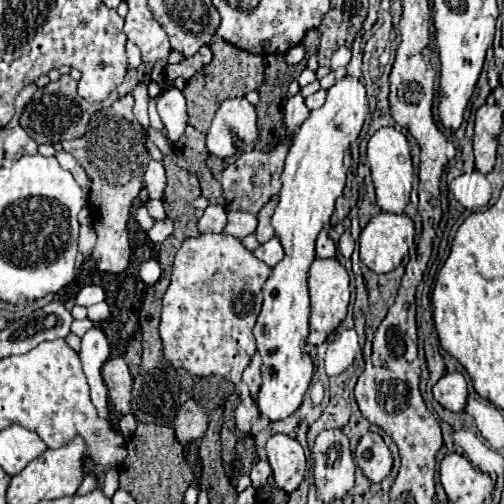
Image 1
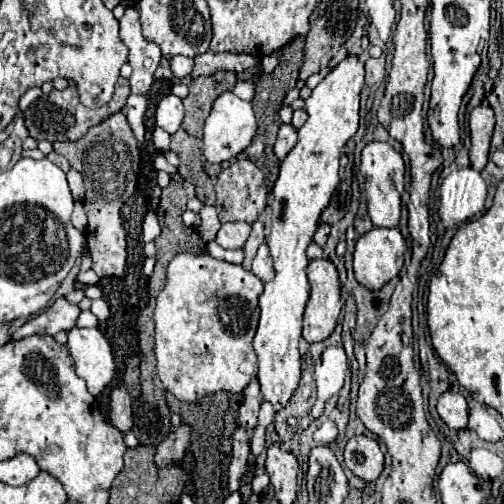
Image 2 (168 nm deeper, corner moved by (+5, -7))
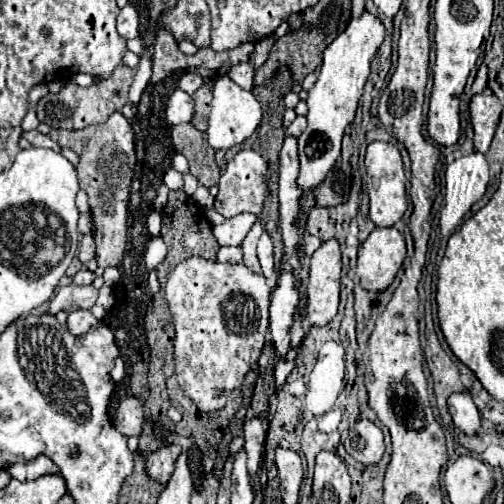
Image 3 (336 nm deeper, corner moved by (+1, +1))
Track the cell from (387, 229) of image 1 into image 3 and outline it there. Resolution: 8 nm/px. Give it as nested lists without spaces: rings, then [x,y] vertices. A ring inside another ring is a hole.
[[[375,228],[361,244],[357,258],[357,276],[361,286],[371,292],[387,288],[407,256],[405,236],[395,228]]]

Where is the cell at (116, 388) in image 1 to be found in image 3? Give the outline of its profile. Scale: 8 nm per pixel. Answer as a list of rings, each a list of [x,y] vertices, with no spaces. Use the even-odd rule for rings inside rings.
[[[125,396],[119,402],[113,424],[125,436],[139,436],[143,424],[143,402],[135,396]]]

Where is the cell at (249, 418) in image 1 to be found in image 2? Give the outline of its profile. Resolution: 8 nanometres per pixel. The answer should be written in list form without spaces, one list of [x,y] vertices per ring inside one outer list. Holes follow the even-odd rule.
[[[239,426],[233,434],[233,452],[231,452],[231,464],[229,464],[229,470],[227,470],[229,494],[239,490],[241,476],[247,468],[247,458],[249,458],[249,434],[245,432],[245,428]]]

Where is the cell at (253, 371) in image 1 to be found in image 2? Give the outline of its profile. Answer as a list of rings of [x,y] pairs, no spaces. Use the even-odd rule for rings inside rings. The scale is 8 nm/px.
[[[251,382],[245,388],[245,400],[239,408],[239,426],[245,428],[247,432],[253,432],[257,426],[257,414],[259,414],[259,406],[261,406],[261,390],[257,382]]]

